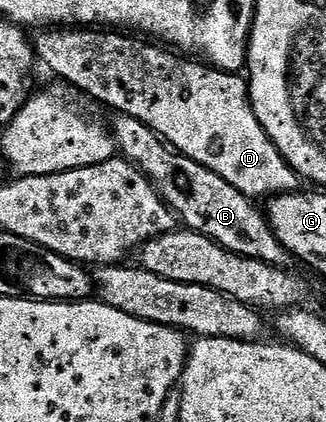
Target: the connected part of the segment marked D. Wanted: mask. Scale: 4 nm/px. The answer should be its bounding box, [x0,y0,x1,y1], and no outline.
[33,27,300,199]

